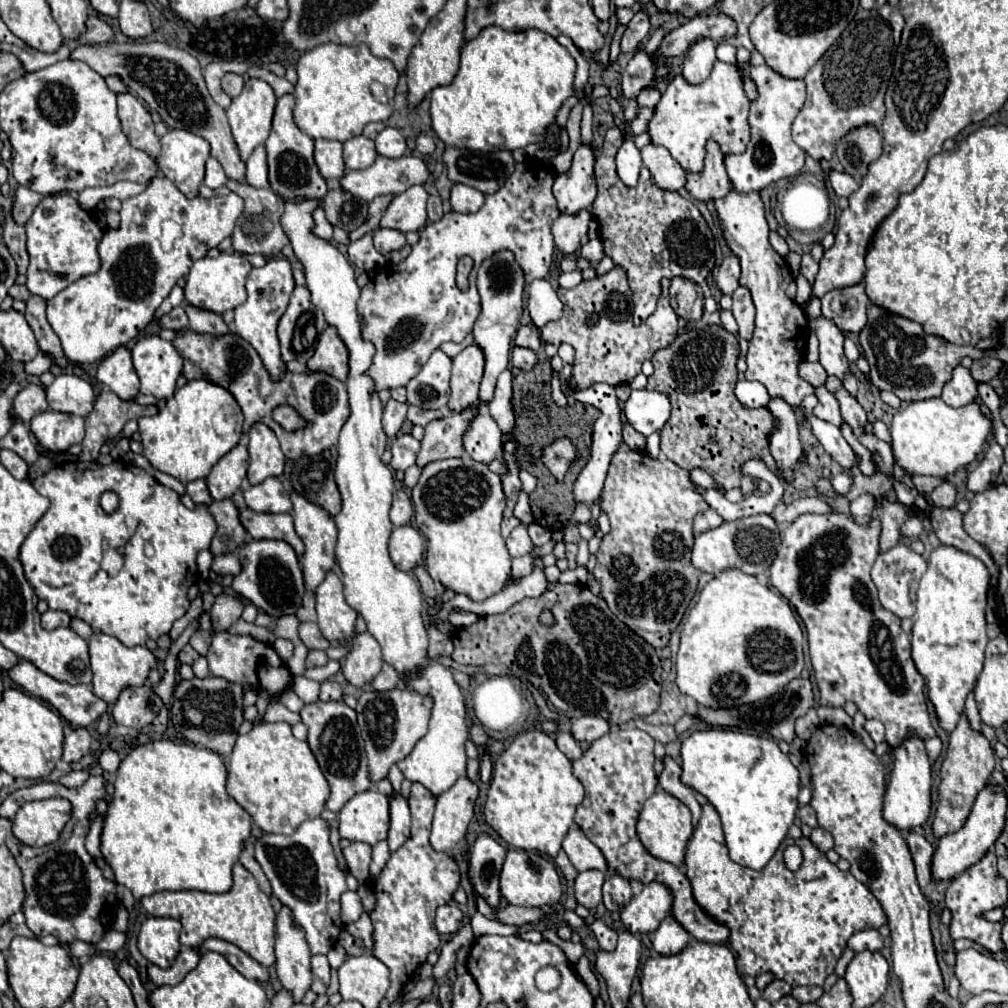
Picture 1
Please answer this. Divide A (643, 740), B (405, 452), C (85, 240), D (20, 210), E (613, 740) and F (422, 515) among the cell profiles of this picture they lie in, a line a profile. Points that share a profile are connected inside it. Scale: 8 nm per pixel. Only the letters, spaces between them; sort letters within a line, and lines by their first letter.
A E
B
C
D
F

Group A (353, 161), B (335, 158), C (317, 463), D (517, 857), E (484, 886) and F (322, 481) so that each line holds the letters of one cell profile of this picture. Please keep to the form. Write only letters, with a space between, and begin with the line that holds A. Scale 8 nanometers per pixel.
A
B
C F
D
E

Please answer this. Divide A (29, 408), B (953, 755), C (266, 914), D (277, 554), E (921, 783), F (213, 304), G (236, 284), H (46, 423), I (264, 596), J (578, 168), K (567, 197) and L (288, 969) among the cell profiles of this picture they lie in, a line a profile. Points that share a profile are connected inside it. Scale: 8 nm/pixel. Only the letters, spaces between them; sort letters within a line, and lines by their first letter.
A
B
C
D I
E
F G
H
J K
L

